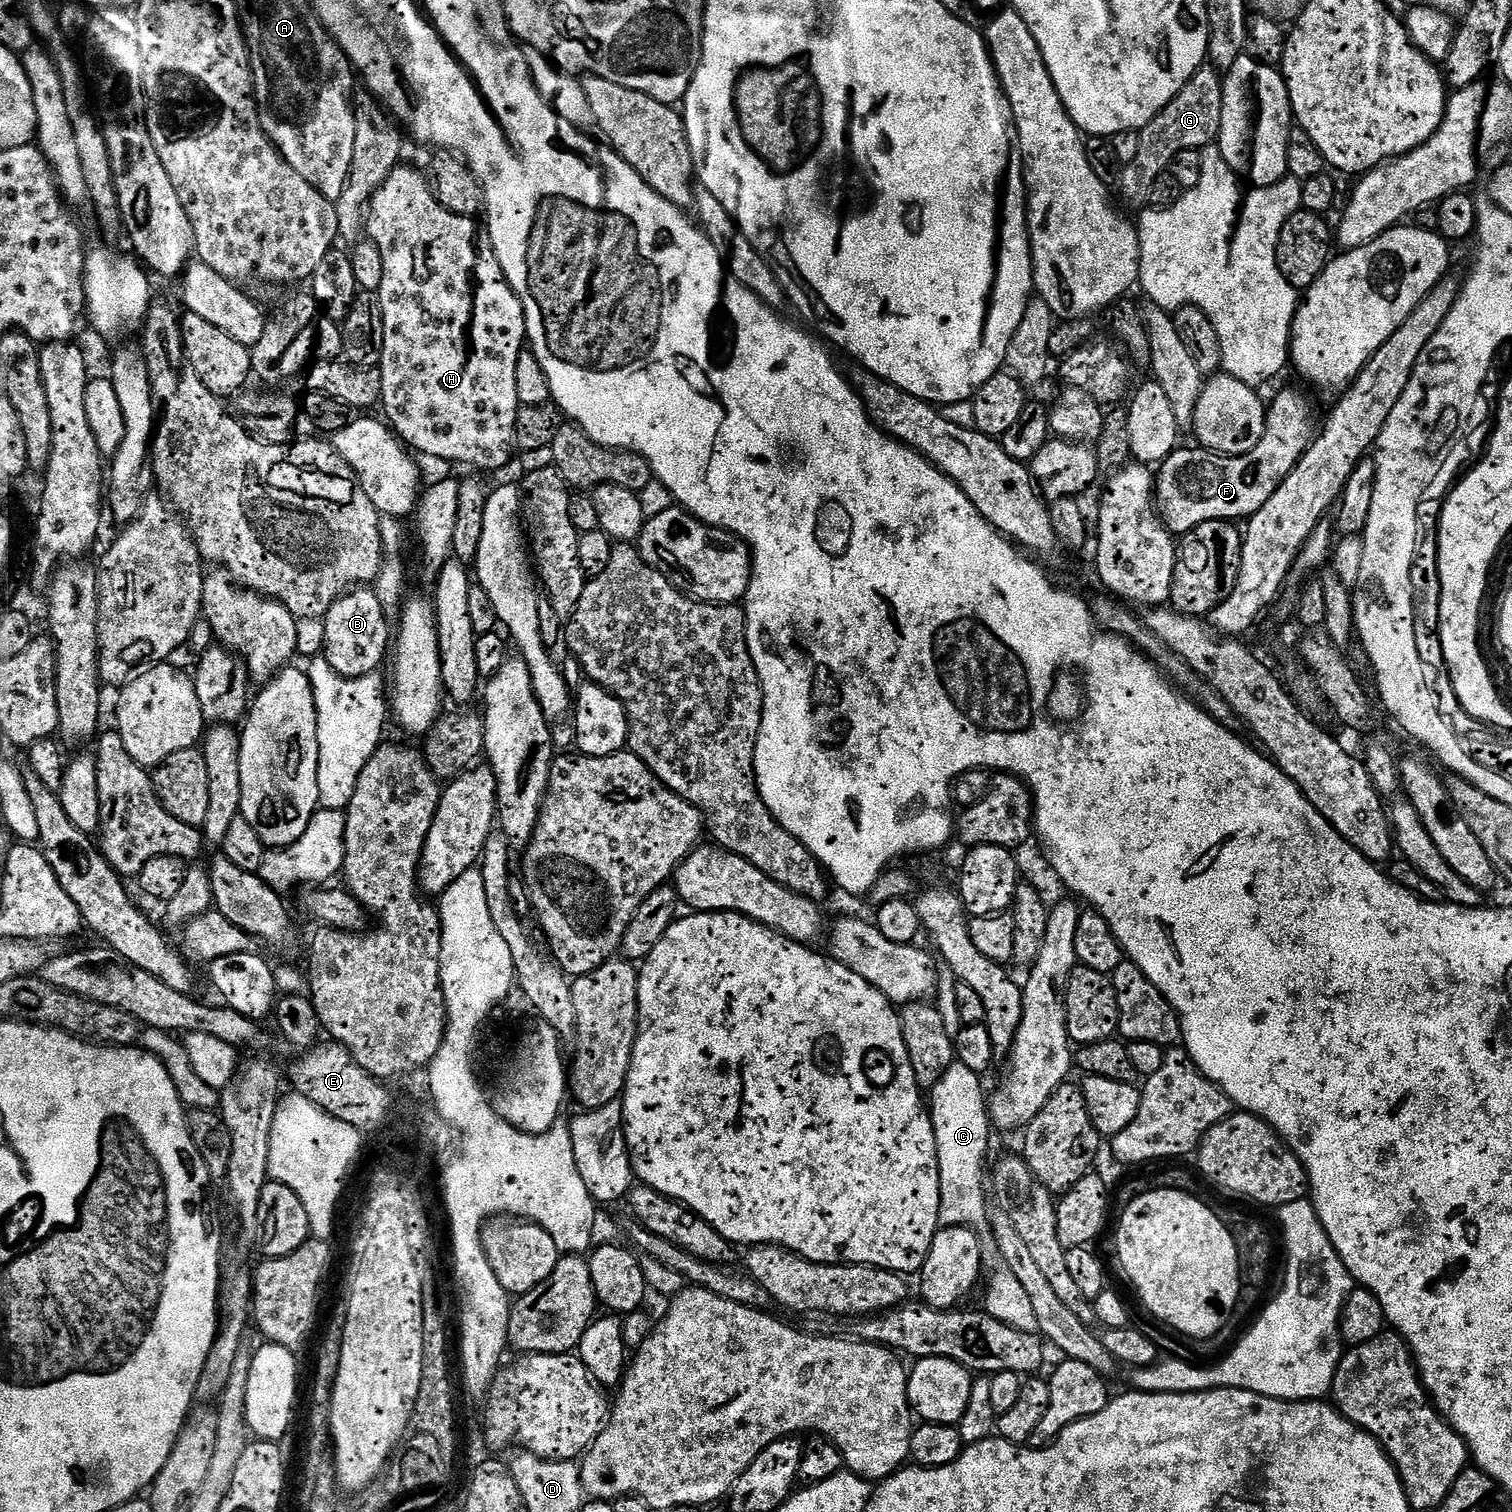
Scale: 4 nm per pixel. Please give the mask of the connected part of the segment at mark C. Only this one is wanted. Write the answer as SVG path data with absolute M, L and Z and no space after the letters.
M954 1062L950 1067L947 1068L946 1074L942 1076L935 1084L935 1086L929 1091L928 1096L930 1096L930 1102L928 1101L928 1113L931 1120L931 1128L934 1130L934 1138L935 1138L935 1158L938 1164L938 1176L939 1176L939 1206L938 1206L938 1222L940 1224L940 1228L970 1228L974 1232L979 1234L981 1239L981 1245L983 1247L991 1247L993 1245L993 1238L991 1236L991 1232L989 1230L989 1217L990 1210L986 1208L986 1200L988 1204L988 1198L986 1195L986 1184L982 1182L982 1160L988 1150L988 1142L990 1140L990 1130L992 1131L992 1124L990 1121L990 1117L987 1113L987 1101L986 1094L984 1096L982 1092L982 1088L980 1086L981 1077L965 1066L965 1064Z

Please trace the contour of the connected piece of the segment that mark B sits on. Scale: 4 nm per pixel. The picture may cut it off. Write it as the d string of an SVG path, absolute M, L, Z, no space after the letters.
M357 586L338 597L322 617L324 639L322 659L339 676L353 680L359 676L370 676L377 671L380 663L385 663L384 643L389 643L390 628L384 621L386 609L380 605L375 591L368 586Z

